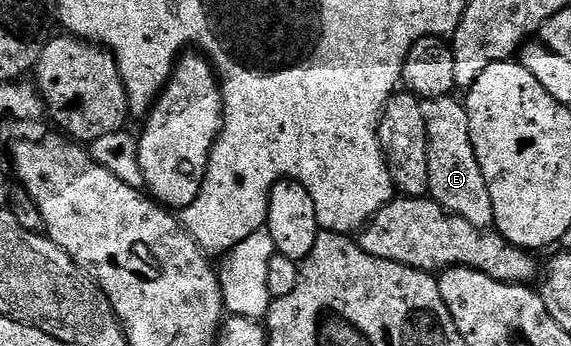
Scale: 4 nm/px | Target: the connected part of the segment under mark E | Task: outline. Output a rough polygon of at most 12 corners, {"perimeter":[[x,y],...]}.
{"perimeter":[[424,99],[430,198],[469,225],[495,222],[466,106]]}

